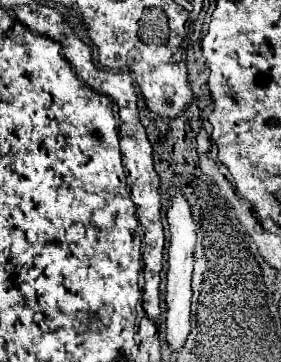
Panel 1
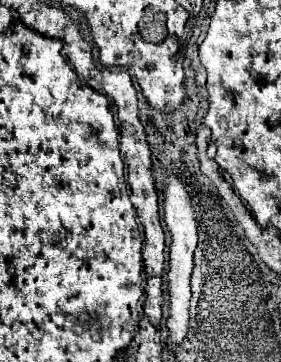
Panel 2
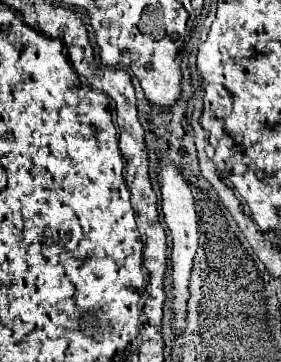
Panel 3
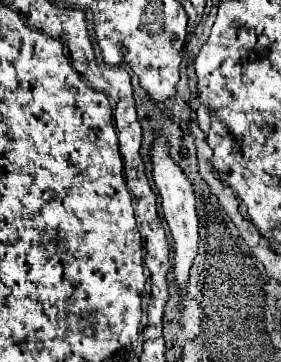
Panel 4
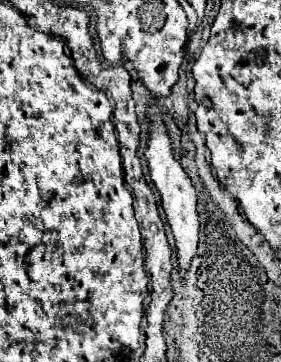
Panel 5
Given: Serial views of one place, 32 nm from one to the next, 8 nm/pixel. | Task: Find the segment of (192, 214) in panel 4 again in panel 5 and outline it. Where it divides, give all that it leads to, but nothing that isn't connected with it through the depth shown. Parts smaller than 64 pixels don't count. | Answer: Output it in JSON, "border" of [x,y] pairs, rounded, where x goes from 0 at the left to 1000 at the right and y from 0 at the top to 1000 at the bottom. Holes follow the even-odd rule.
{"border":[[[562,298],[534,304],[534,387],[527,387],[520,442],[534,453],[541,503],[548,503],[548,514],[569,530],[591,608],[605,619],[619,663],[626,663],[633,762],[655,768],[662,746],[669,746],[669,735],[683,724],[683,713],[698,707],[698,680],[705,680],[705,630],[712,630],[712,613],[705,613],[705,591],[698,591],[698,525],[690,525],[676,492],[662,486],[662,475],[648,470],[648,459],[633,453],[633,442],[612,431],[605,381],[591,370],[591,354],[584,354],[584,337],[577,337],[577,309]]]}

